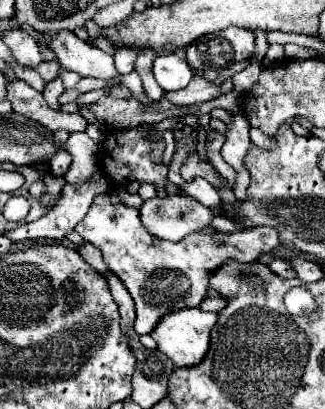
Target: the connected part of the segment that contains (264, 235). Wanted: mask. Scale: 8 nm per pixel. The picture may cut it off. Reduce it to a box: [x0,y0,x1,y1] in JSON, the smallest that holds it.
[75,195,279,335]

